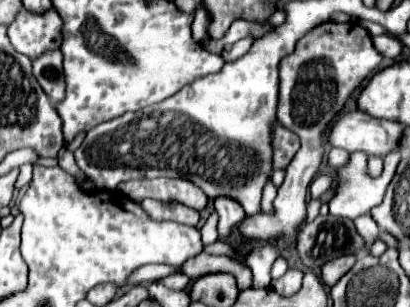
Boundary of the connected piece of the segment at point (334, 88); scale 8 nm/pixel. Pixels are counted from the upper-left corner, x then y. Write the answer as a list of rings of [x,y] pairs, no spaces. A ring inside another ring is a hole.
[[[320,23],[310,29],[298,43],[296,49],[282,59],[280,69],[280,93],[276,119],[300,137],[300,151],[286,167],[286,179],[274,199],[274,213],[248,215],[238,225],[238,231],[246,239],[272,241],[282,239],[286,247],[296,247],[300,227],[306,223],[306,193],[322,163],[324,129],[338,117],[346,99],[360,83],[370,77],[382,61],[382,55],[374,49],[370,33],[360,23]]]

